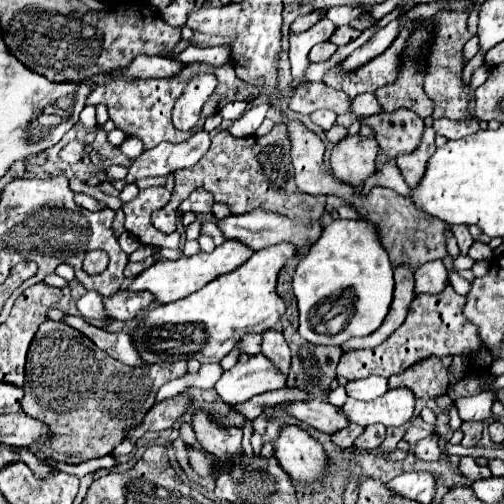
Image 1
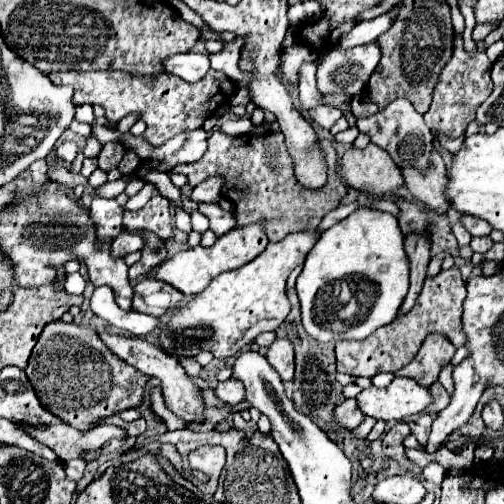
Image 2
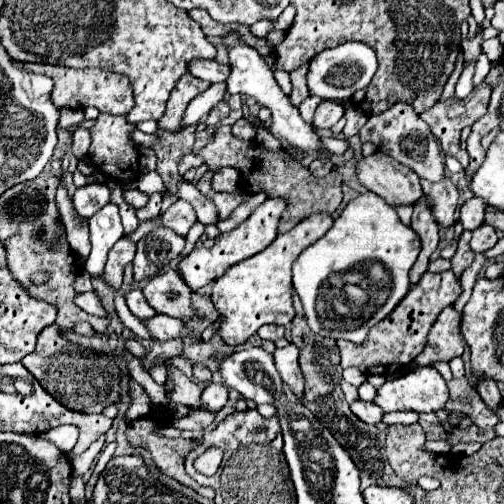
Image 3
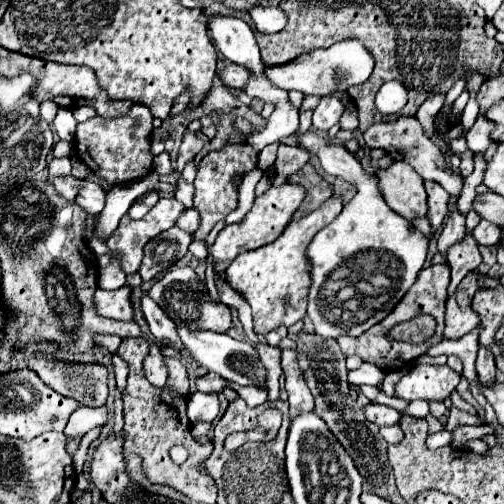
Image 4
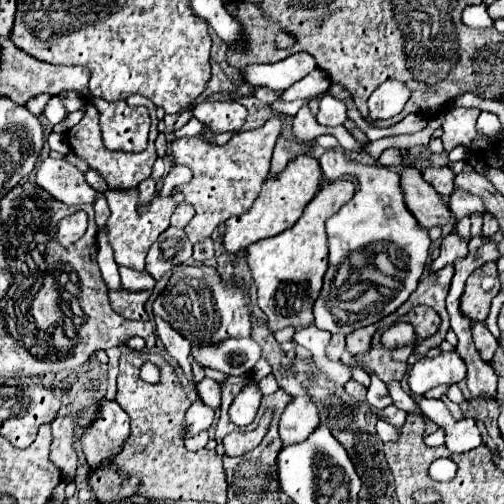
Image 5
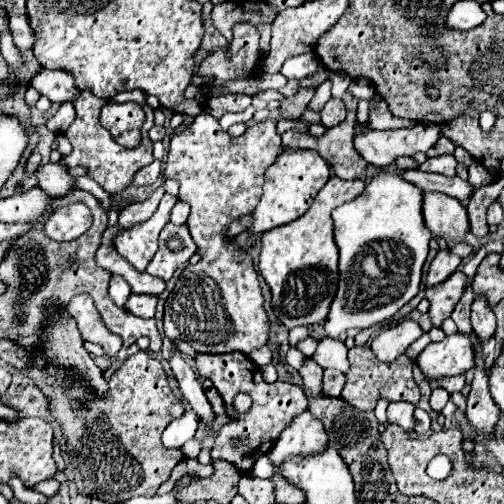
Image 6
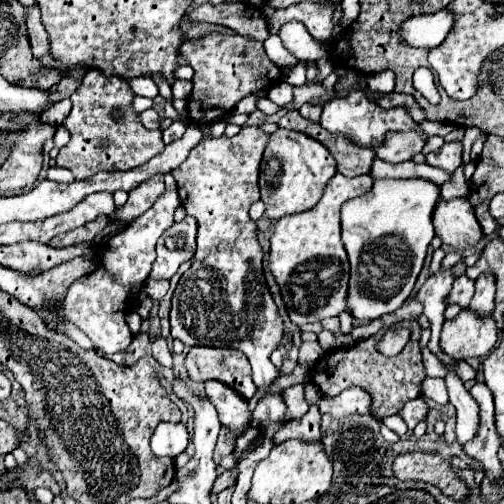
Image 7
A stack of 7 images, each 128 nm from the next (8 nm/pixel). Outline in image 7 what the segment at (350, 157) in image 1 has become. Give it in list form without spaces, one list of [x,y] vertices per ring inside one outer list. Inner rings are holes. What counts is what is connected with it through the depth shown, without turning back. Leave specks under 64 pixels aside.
[[[438,198],[432,212],[432,224],[436,236],[456,250],[472,248],[484,236],[474,216],[474,208],[466,198]]]

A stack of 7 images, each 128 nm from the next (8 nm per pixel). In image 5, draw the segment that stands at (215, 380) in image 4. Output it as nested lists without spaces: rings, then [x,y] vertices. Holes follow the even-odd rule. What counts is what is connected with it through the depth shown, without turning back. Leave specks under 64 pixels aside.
[[[204,378],[202,382],[196,384],[196,390],[198,390],[198,396],[212,408],[220,408],[220,384],[210,380],[210,378]]]

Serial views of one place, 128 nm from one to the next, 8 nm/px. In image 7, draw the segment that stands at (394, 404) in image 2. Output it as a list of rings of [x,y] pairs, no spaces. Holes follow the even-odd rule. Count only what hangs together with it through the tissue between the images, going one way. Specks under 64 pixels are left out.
[[[460,310],[452,322],[444,322],[440,334],[440,350],[452,360],[468,360],[486,356],[498,340],[496,322],[480,320],[470,310]]]

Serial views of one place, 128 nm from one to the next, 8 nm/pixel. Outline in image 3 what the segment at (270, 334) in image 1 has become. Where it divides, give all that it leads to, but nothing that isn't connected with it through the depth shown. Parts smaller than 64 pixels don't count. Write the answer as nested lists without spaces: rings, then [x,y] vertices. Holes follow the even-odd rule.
[[[292,342],[284,348],[278,348],[274,352],[274,362],[276,362],[276,368],[278,368],[284,384],[288,384],[300,398],[300,392],[304,392],[304,376],[300,376],[298,348]]]

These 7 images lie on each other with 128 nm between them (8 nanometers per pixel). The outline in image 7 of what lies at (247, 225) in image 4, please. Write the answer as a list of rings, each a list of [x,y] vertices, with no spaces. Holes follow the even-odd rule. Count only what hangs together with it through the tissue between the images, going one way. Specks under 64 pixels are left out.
[[[278,128],[270,134],[264,160],[260,164],[260,190],[262,202],[266,204],[264,216],[268,220],[280,220],[288,214],[310,210],[318,204],[324,186],[336,174],[336,160],[326,152],[318,140],[312,140],[300,132]]]

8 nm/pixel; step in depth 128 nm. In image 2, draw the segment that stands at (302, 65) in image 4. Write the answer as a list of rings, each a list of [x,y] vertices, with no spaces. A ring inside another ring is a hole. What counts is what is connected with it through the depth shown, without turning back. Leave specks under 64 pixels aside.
[[[378,42],[356,46],[352,50],[334,48],[320,58],[318,66],[318,90],[328,92],[348,92],[350,96],[360,94],[374,68],[380,62]]]

